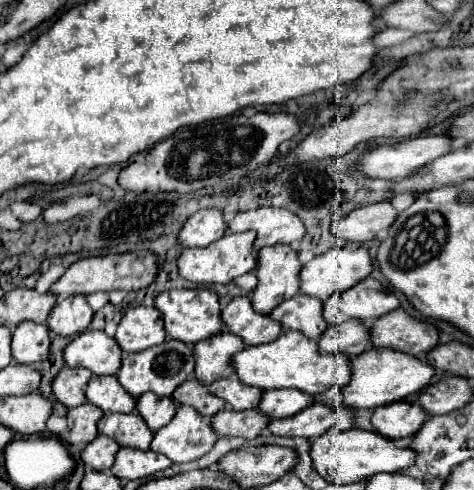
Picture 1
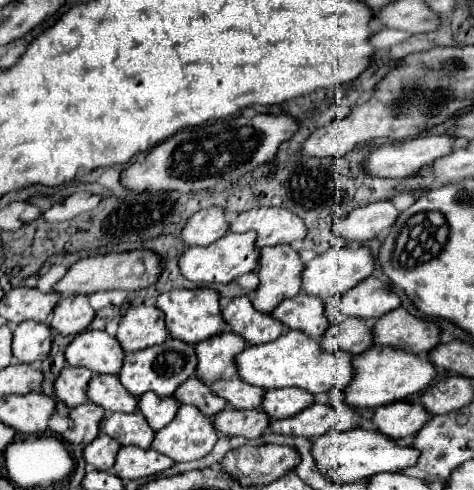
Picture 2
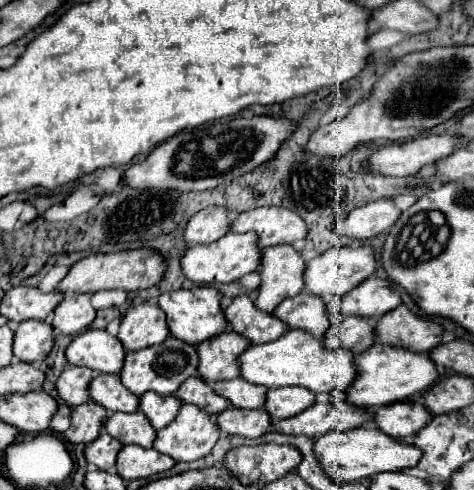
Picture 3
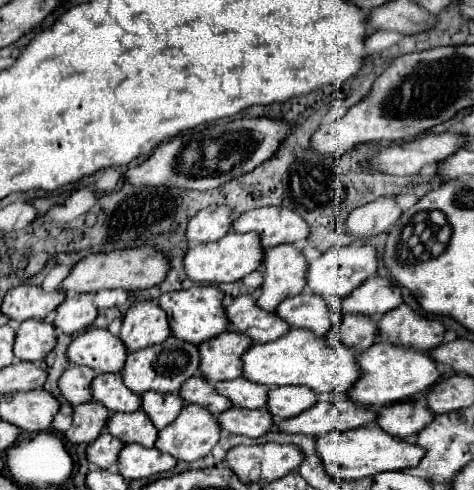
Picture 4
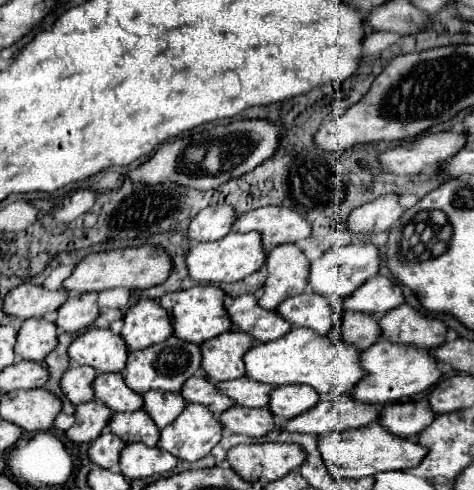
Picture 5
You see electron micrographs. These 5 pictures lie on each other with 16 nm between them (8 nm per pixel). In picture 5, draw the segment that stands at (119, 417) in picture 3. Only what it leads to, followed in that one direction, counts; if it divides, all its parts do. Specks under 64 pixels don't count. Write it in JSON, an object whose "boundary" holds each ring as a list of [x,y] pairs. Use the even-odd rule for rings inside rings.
{"boundary":[[[144,410],[128,414],[116,412],[110,420],[112,422],[108,422],[108,428],[120,440],[128,444],[140,442],[144,446],[156,446],[156,436],[160,436],[160,430],[156,428],[156,424],[152,424],[152,420],[148,420],[148,416],[144,416]]]}

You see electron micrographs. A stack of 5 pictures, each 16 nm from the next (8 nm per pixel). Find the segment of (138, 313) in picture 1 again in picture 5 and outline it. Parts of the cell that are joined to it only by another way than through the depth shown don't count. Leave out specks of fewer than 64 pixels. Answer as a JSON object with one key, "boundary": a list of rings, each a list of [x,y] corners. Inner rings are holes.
{"boundary":[[[140,300],[128,308],[124,316],[124,326],[120,338],[128,350],[142,350],[164,342],[172,336],[172,324],[168,324],[168,314],[154,300]]]}

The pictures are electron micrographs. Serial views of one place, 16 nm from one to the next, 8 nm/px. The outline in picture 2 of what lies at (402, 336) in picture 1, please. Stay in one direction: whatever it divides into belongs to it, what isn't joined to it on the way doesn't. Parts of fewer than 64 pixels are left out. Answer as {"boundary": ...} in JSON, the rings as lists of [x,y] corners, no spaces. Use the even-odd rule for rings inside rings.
{"boundary":[[[402,306],[378,318],[372,326],[372,342],[410,354],[428,354],[440,344],[440,328],[434,322],[408,314]]]}

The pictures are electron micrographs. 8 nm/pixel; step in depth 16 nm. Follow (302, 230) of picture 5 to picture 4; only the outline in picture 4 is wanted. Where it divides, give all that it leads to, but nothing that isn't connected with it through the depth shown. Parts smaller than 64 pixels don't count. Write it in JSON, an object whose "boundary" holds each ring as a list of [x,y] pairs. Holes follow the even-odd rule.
{"boundary":[[[256,208],[240,214],[232,222],[234,232],[258,232],[260,246],[272,248],[278,244],[292,244],[296,240],[304,240],[310,232],[308,224],[302,216],[288,208]]]}

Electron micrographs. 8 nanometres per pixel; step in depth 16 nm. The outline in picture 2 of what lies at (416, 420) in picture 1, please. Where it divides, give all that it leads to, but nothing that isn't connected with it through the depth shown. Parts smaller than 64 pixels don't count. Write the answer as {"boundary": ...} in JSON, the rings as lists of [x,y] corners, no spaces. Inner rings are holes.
{"boundary":[[[394,402],[384,408],[376,408],[372,424],[378,432],[398,440],[414,436],[428,422],[428,418],[428,412],[418,402]]]}

